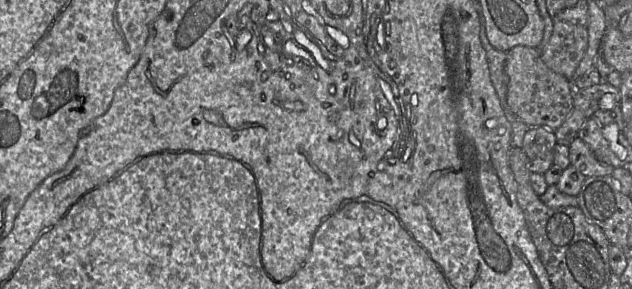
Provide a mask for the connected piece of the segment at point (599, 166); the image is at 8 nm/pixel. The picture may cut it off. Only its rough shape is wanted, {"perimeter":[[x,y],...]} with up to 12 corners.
{"perimeter":[[576,137],[570,164],[585,177],[611,175],[614,167],[597,158]]}

